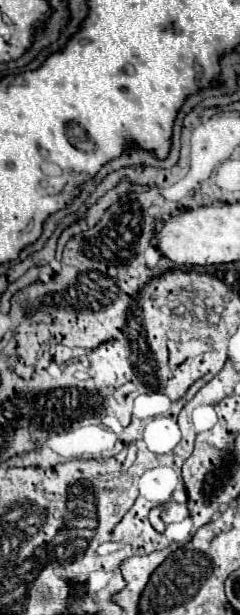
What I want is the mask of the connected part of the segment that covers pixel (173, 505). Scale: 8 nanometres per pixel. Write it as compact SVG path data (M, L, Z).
M169 502L165 506L165 510L161 512L161 520L165 524L171 524L171 522L181 522L189 516L189 510L187 510L187 504L177 504L177 502Z

